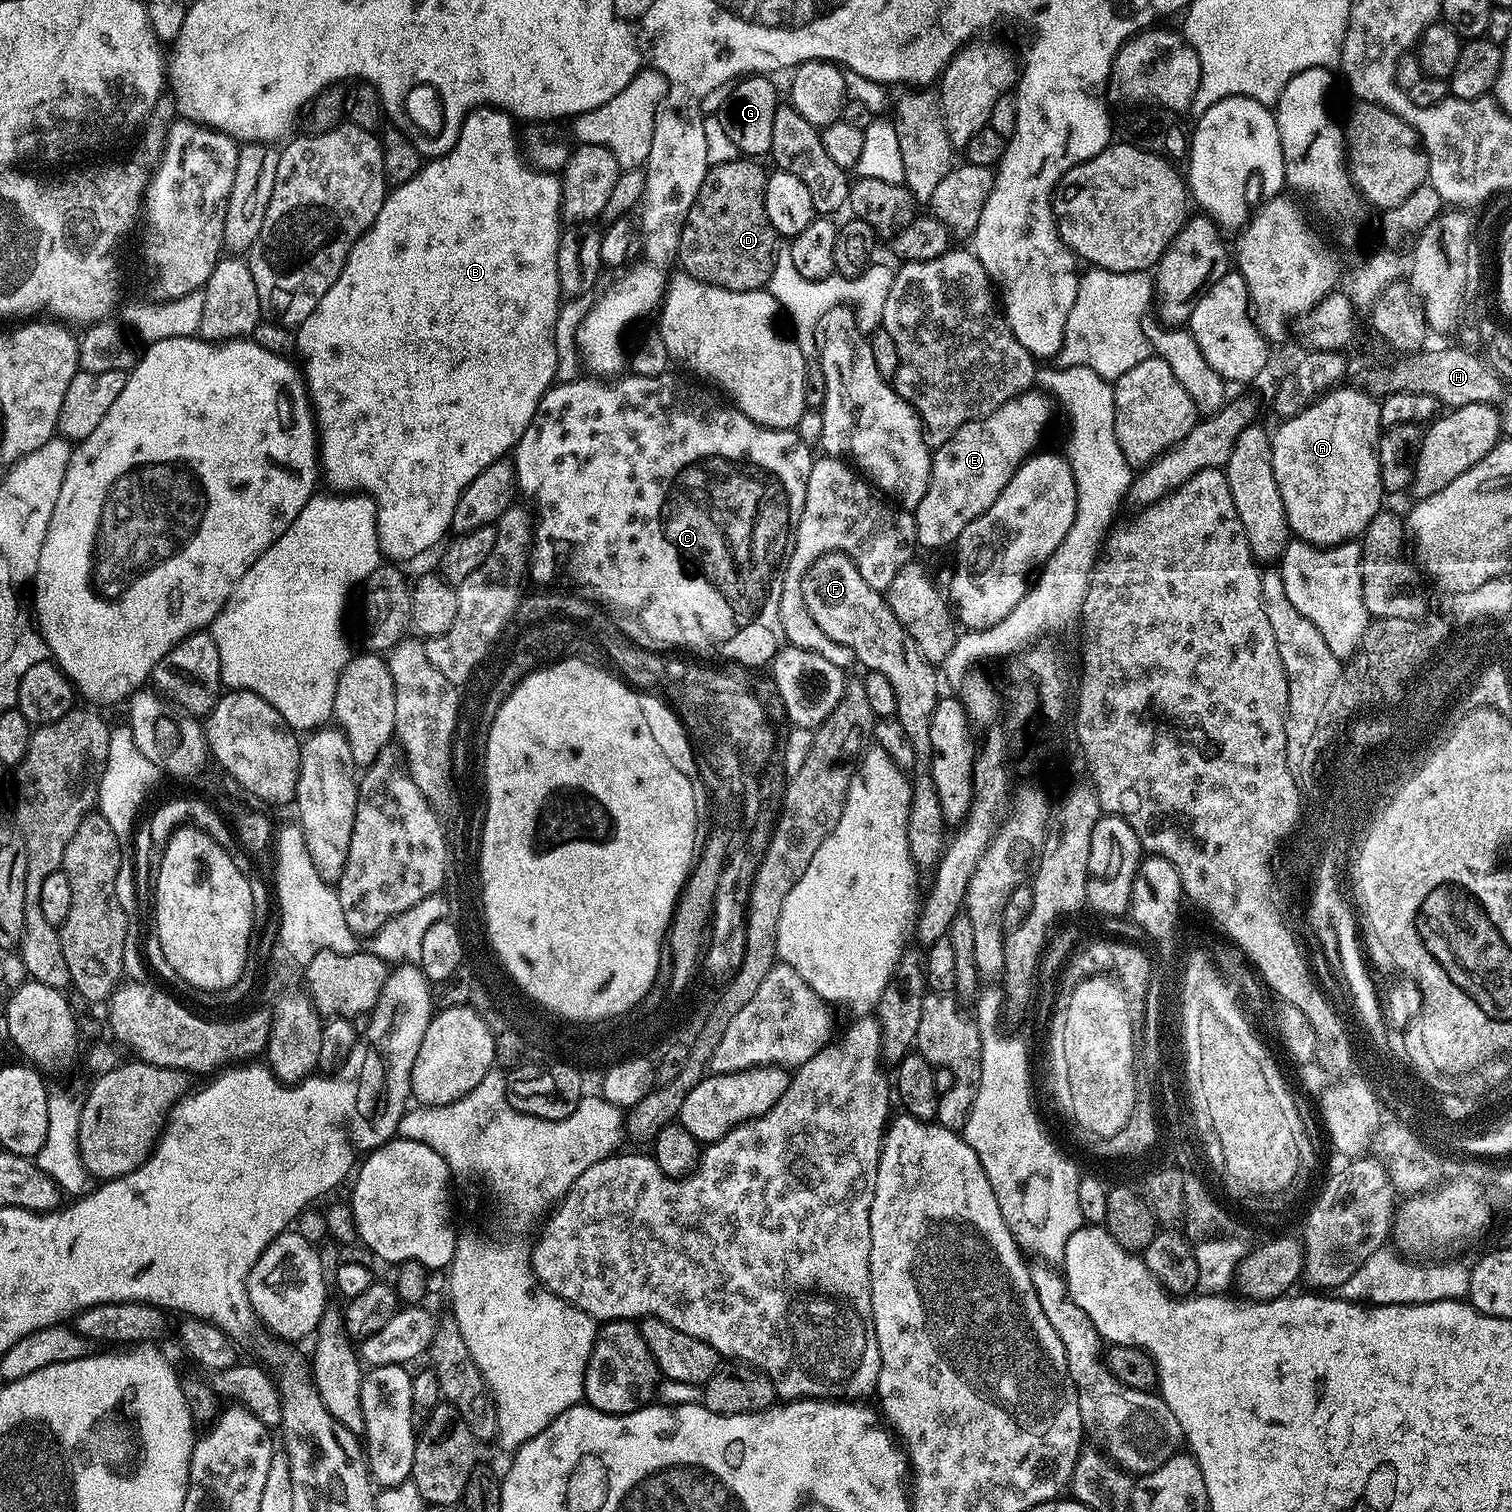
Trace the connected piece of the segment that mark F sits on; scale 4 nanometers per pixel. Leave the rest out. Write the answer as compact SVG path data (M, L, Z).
M841 552L823 556L808 569L804 582L804 601L812 620L818 622L824 634L849 648L857 661L861 665L865 664L863 667L867 671L886 674L890 686L894 686L894 694L898 698L894 719L902 726L902 730L906 730L906 738L910 738L916 755L916 764L910 770L912 806L906 837L908 852L912 855L909 857L917 869L935 869L946 847L946 825L942 818L942 806L938 802L938 790L934 790L930 746L930 718L942 695L937 669L926 658L922 658L914 638L910 638L898 618L894 618L894 610L890 610L885 593L870 586L870 582L866 582L866 578L862 578L857 570L856 563Z

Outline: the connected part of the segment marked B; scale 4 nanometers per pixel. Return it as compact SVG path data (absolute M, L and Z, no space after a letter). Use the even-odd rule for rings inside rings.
M481 106L470 112L460 128L456 145L447 154L429 159L410 182L395 185L385 195L378 218L350 250L338 282L326 290L310 318L295 329L296 350L299 359L304 359L302 375L316 421L318 468L323 483L325 480L336 494L363 494L375 500L380 551L392 562L412 560L445 539L444 531L451 529L454 506L458 506L458 498L466 486L490 462L515 449L526 430L528 417L534 414L536 401L544 397L546 386L554 380L552 330L562 307L558 286L558 242L562 231L560 182L555 175L539 171L521 159L518 132L512 129L512 124L513 117L499 108Z

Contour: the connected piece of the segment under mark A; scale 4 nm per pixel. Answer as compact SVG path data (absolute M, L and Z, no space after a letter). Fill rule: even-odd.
M1342 387L1327 391L1296 415L1287 417L1282 423L1284 425L1270 436L1274 478L1277 480L1291 535L1319 546L1355 541L1382 508L1380 459L1376 457L1382 431L1380 406L1367 391L1358 392L1354 388Z

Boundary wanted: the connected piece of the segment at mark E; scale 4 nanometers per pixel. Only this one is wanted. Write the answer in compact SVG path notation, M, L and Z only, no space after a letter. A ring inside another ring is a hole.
M1040 390L1022 392L981 420L966 422L932 452L928 489L914 509L916 542L921 549L955 545L962 530L994 506L998 494L1006 490L1006 482L1010 482L1021 464L1041 447L1040 435L1052 420L1053 401L1047 399Z

